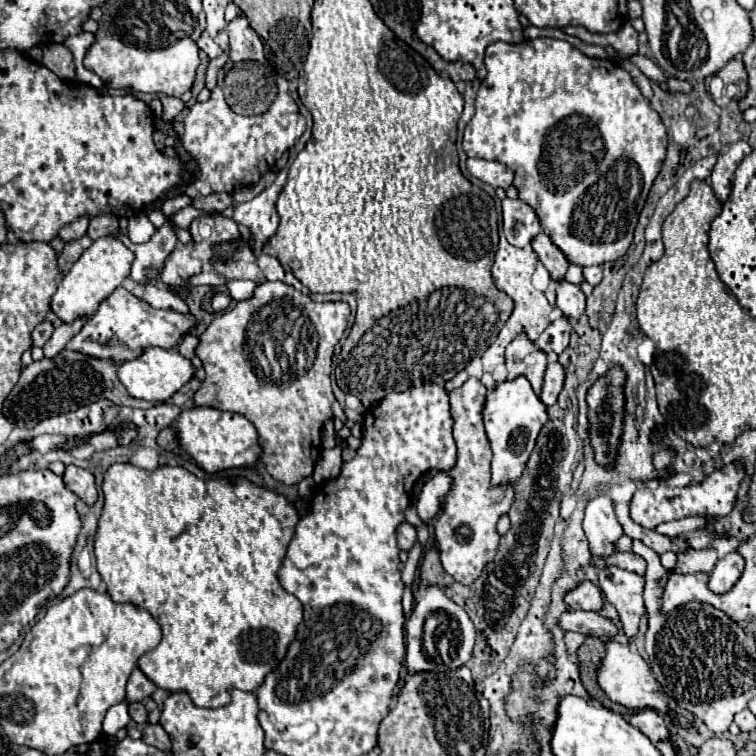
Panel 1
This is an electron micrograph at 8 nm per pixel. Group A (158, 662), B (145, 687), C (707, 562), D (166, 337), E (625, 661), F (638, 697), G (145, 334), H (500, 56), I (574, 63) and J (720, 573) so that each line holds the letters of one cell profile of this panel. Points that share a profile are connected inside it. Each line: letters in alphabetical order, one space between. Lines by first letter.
A
B
C
D G
E F
H I
J

